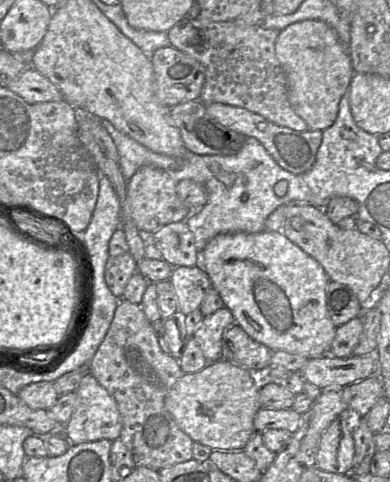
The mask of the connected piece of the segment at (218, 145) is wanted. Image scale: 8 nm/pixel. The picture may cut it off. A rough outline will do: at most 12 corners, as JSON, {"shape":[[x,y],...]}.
{"shape":[[205,105],[170,107],[186,150],[235,155],[246,141],[211,118]]}

